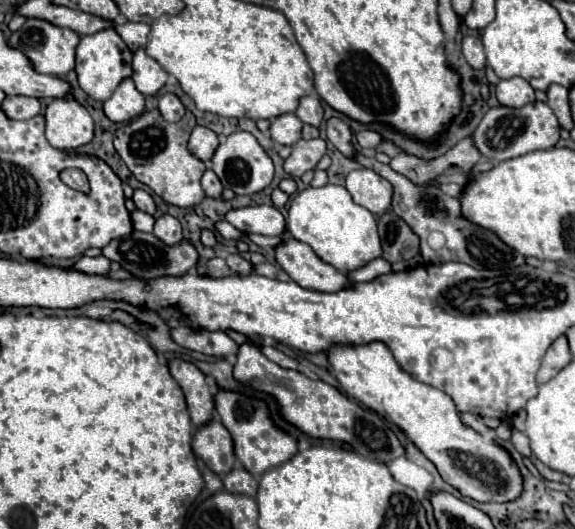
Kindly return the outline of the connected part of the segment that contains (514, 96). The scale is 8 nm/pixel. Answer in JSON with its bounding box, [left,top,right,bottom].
[497,77,535,107]

